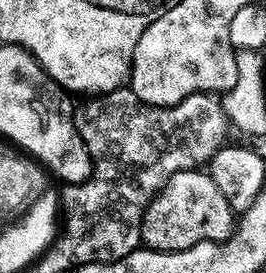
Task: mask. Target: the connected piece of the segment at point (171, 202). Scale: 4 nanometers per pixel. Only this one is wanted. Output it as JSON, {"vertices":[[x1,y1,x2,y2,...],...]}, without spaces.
{"vertices":[[179,170,163,185,162,190,152,198,143,217,142,245,148,250,184,250,193,248,193,244,202,242,223,242,231,236,237,221,236,215,229,208,221,188,217,188,210,173,198,170]]}

